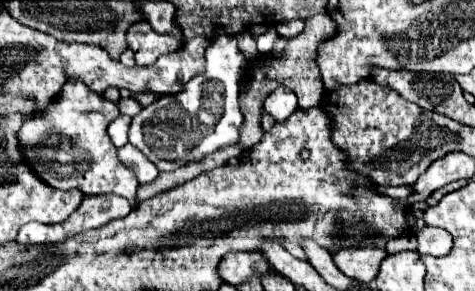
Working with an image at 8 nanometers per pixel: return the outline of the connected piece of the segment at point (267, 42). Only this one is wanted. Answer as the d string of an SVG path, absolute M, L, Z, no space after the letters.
M268 27L268 31L256 39L256 43L258 43L258 51L260 51L260 53L268 53L268 51L272 51L272 47L274 47L274 43L276 43L278 37L280 37L278 31L276 31L274 27Z

